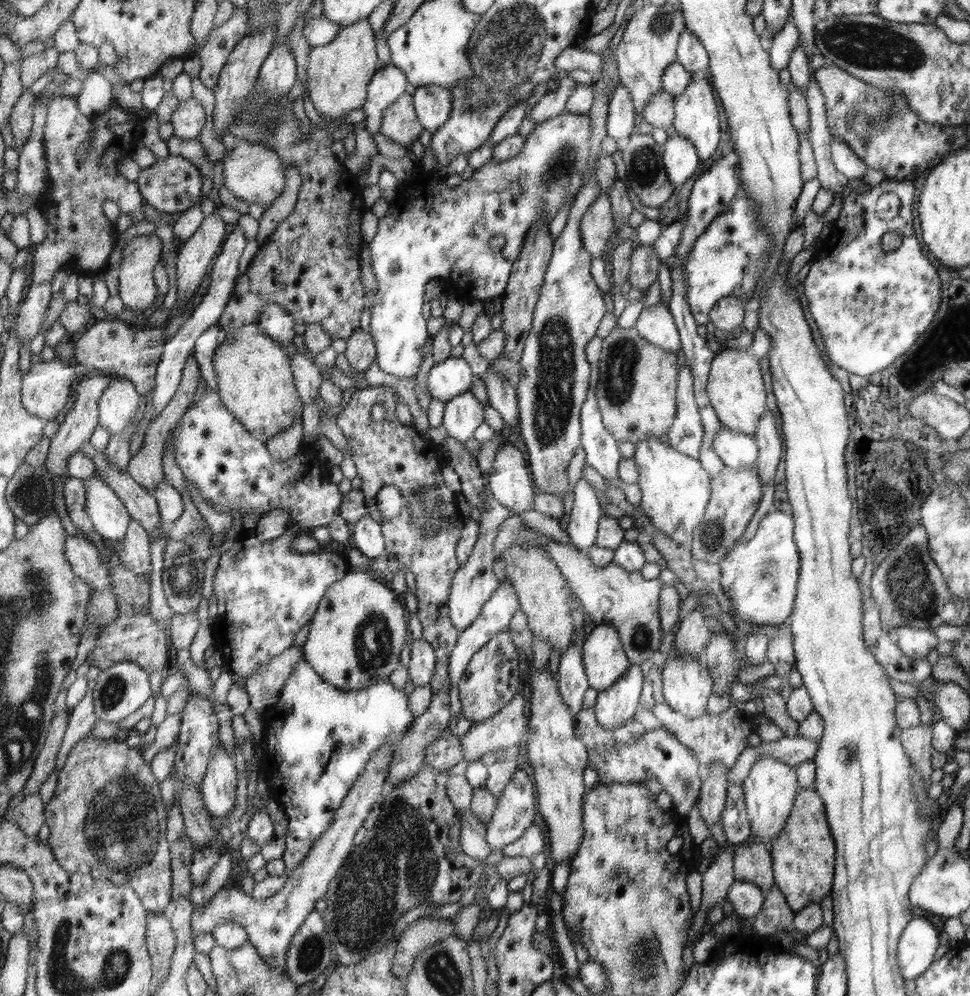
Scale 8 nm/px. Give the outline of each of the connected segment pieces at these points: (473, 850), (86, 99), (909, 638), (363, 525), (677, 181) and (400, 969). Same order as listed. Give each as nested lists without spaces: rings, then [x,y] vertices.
[[[470,810],[464,811],[461,817],[463,850],[470,858],[483,862],[493,851],[486,840],[486,825],[478,820]]]
[[[98,71],[83,81],[82,93],[78,95],[78,108],[84,116],[102,115],[113,102],[112,85]]]
[[[910,626],[896,627],[892,637],[905,655],[915,659],[927,658],[940,641],[931,628],[917,629]]]
[[[370,515],[354,523],[352,540],[356,545],[355,548],[360,550],[364,556],[368,556],[368,558],[378,558],[386,553],[382,527]]]
[[[675,133],[664,144],[662,164],[675,189],[685,184],[699,170],[701,162],[692,142]]]
[[[417,919],[413,921],[396,944],[397,954],[394,955],[393,973],[396,978],[405,980],[412,971],[414,958],[419,951],[434,945],[436,940],[442,940],[454,935],[454,923],[451,919]]]

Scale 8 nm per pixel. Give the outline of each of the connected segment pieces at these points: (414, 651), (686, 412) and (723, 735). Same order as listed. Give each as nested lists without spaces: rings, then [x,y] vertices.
[[[413,639],[411,641],[411,659],[408,663],[408,676],[414,686],[426,686],[433,680],[433,674],[436,672],[436,651],[433,646],[422,639]]]
[[[687,364],[682,366],[678,374],[678,394],[676,394],[678,412],[666,436],[674,450],[681,451],[681,454],[689,458],[698,459],[704,429],[699,406],[694,396],[693,382],[690,367]]]
[[[732,699],[730,707],[720,715],[705,709],[703,715],[698,718],[686,718],[683,714],[672,710],[665,700],[650,709],[661,720],[663,726],[678,739],[678,742],[694,752],[698,763],[710,767],[712,763],[720,761],[724,767],[731,769],[735,766],[741,752],[748,747],[748,735],[754,731],[750,726],[749,717],[746,717],[735,703],[736,701]]]

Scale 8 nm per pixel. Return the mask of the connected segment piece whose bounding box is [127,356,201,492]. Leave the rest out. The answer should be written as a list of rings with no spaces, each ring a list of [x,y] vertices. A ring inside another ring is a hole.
[[[190,356],[182,371],[181,383],[179,384],[175,395],[159,412],[159,415],[148,425],[145,430],[142,447],[136,456],[132,456],[131,463],[128,463],[128,475],[134,478],[134,481],[146,491],[156,491],[156,489],[164,483],[164,480],[166,480],[163,472],[165,442],[167,442],[167,438],[170,436],[173,428],[180,422],[180,419],[183,418],[184,414],[187,413],[187,410],[191,406],[192,397],[194,396],[194,392],[196,392],[199,375],[201,375],[201,368],[199,367],[197,360],[193,356]]]

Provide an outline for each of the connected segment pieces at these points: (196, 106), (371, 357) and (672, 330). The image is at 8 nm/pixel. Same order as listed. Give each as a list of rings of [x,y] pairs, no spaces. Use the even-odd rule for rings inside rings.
[[[195,98],[180,102],[174,110],[170,122],[174,127],[173,137],[182,140],[197,139],[204,129],[206,114],[203,106]]]
[[[355,330],[347,342],[343,353],[348,359],[351,372],[365,372],[377,360],[376,340],[369,331]]]
[[[661,301],[642,310],[633,327],[654,343],[654,346],[660,346],[668,352],[680,350],[681,338],[678,338],[679,330],[676,330],[676,319],[669,311],[669,307],[664,307]]]

